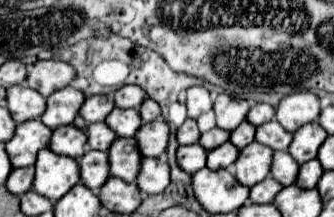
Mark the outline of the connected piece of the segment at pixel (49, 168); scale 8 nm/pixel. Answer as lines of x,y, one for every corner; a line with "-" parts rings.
47,147
39,151
35,169
33,189
51,201
59,201
73,185
81,181
79,163
67,155
57,155

